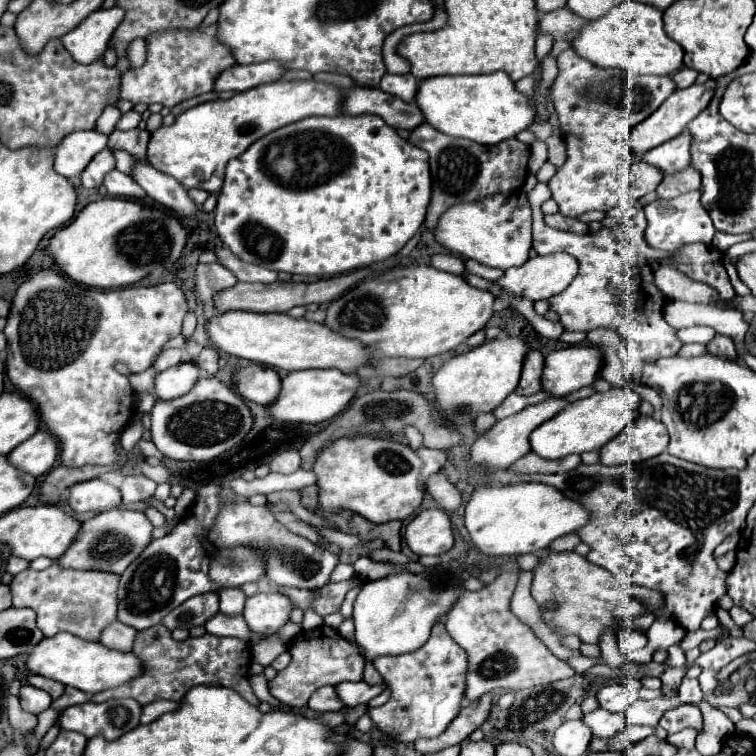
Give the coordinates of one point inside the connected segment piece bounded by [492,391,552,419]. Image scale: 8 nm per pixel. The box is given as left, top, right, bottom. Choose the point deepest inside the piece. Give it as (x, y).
(513, 403)

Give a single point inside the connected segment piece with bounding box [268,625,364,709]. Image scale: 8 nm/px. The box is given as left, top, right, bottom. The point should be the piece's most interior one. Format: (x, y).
(322, 658)

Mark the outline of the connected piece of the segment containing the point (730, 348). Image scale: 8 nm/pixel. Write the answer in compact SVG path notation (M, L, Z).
M716 335L716 341L710 341L710 343L708 343L708 351L710 351L712 355L726 357L726 359L730 359L730 361L736 361L736 363L740 363L740 359L738 359L738 353L736 353L736 349L734 349L734 343L730 341L730 337Z

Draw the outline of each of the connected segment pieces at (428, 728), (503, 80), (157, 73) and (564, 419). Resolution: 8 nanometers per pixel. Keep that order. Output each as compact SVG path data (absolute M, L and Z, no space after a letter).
M442 623L432 627L430 639L412 653L374 657L372 665L392 689L392 697L382 707L368 707L374 725L390 735L394 741L414 743L416 739L432 739L444 733L450 721L458 715L464 701L466 679L466 653L446 633Z
M506 73L490 75L438 75L418 83L414 103L420 107L424 121L434 129L450 135L494 145L524 131L534 121L534 111L528 99L516 89Z
M216 25L206 27L206 31L166 31L152 35L146 43L148 57L140 69L130 69L122 75L120 99L132 103L160 103L164 107L174 107L180 101L212 91L216 75L234 65L232 53L226 45L216 41Z
M612 387L606 393L592 393L586 399L570 403L566 409L556 413L556 417L550 417L550 421L544 421L530 433L530 445L532 451L546 459L560 459L566 455L580 455L586 451L578 449L590 449L596 451L604 447L612 437L616 437L632 419L638 417L640 407L640 395L632 389L624 387Z

